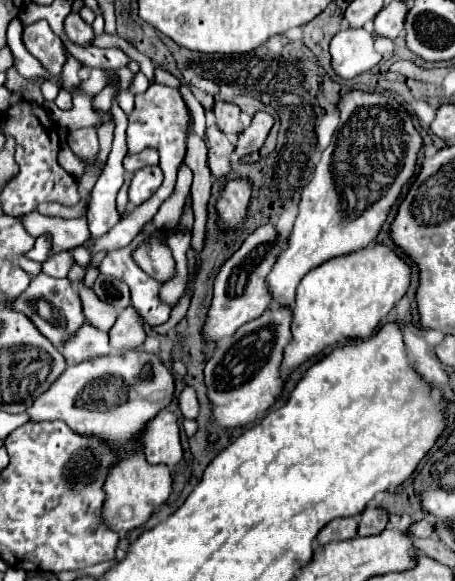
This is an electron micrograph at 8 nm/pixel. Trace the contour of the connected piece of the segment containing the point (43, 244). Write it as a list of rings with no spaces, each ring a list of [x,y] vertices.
[[[40,236],[40,238],[36,240],[34,248],[28,250],[24,256],[30,258],[30,260],[46,260],[46,258],[48,258],[48,252],[50,252],[50,244],[52,244],[50,240],[46,240],[44,236]]]

